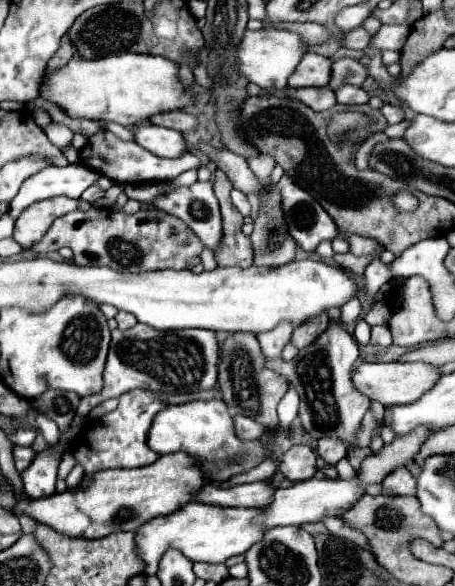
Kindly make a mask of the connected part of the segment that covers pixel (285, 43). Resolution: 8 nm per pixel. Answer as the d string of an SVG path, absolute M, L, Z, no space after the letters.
M263 28L259 32L247 30L243 36L243 44L239 46L239 72L249 78L249 82L255 82L261 88L275 88L283 90L287 86L289 76L295 72L301 58L307 54L309 44L303 42L303 38L289 30L277 30L277 28Z

